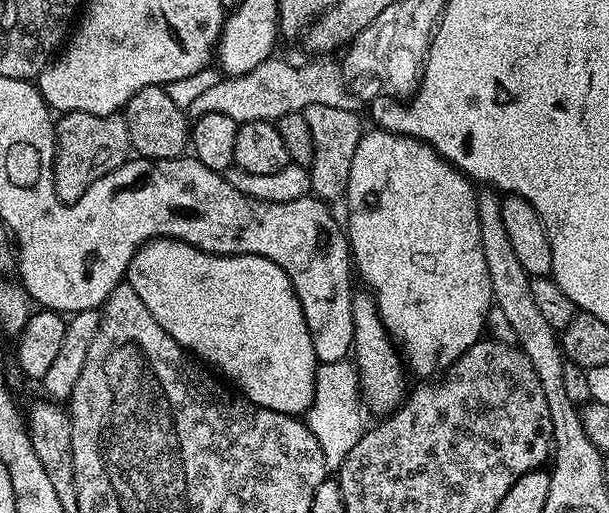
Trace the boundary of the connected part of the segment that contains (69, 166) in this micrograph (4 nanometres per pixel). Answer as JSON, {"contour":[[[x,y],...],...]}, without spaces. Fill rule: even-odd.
{"contour":[[[66,112],[55,121],[56,159],[52,177],[56,196],[61,202],[73,204],[95,180],[121,168],[132,152],[130,134],[126,130],[123,115],[99,116],[85,112]]]}

